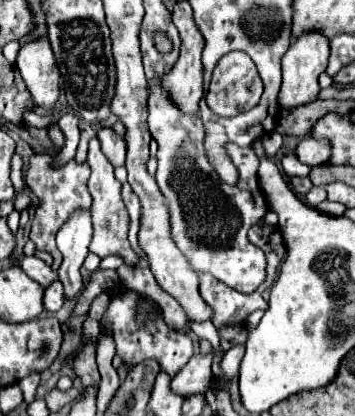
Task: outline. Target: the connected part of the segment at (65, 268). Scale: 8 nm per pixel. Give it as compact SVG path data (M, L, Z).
M79 211L71 215L71 219L57 233L57 247L63 255L57 275L65 287L65 299L75 299L83 289L79 269L89 253L87 247L91 243L91 231L91 215L87 211Z

